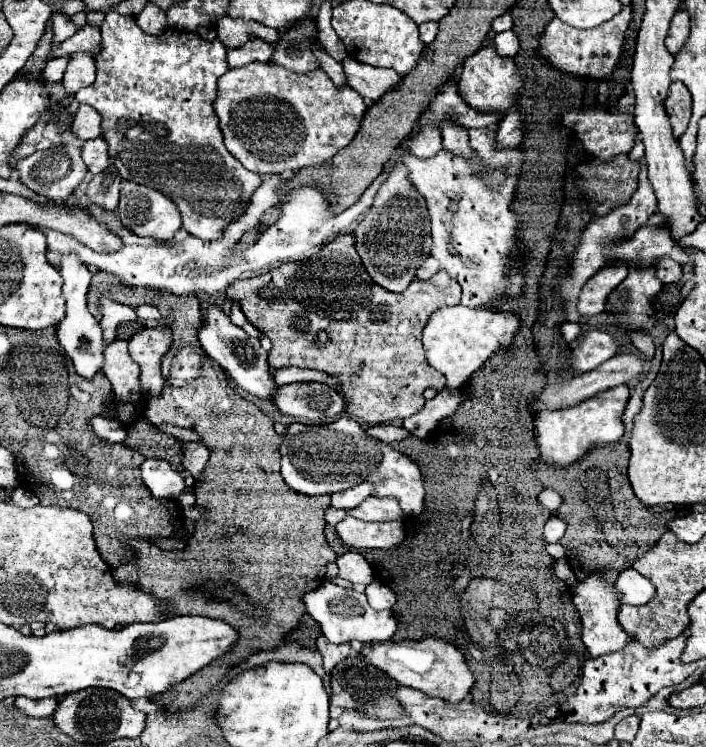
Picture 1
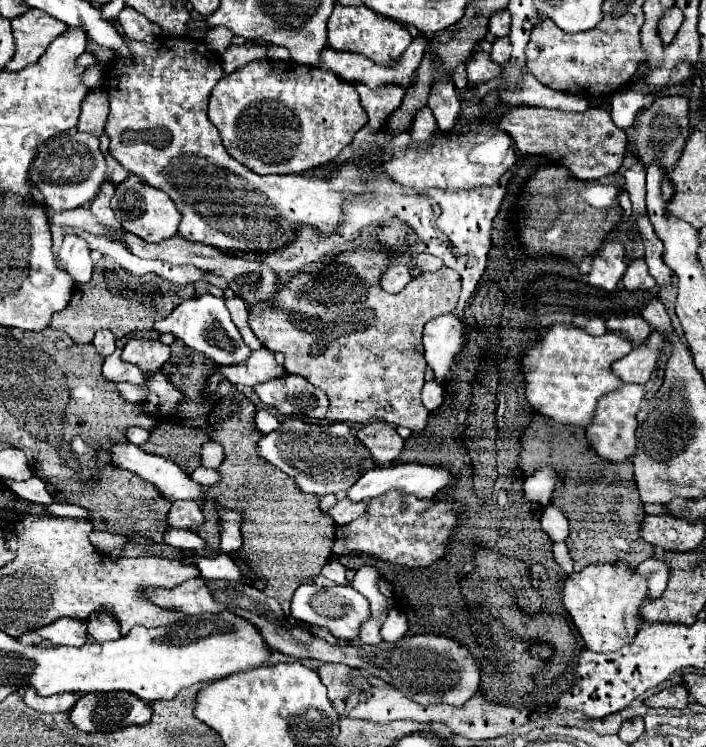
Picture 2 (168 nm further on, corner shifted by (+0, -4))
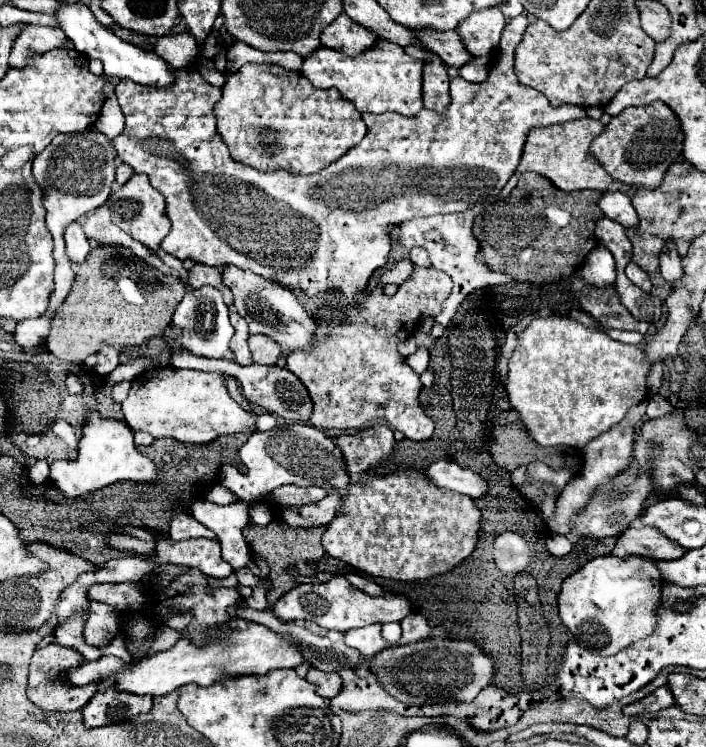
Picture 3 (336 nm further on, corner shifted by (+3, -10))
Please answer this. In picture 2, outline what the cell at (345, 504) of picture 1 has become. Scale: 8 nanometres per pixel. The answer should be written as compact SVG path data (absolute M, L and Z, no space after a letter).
M398 464L398 466L382 466L382 468L372 468L360 476L360 480L346 492L346 496L352 502L360 500L372 500L388 490L404 490L408 494L416 494L418 498L432 498L434 492L452 486L454 476L442 468L442 466L428 466L428 464Z

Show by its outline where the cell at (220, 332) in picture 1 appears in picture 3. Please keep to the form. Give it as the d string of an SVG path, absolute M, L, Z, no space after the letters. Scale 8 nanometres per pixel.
M203 286L199 290L191 290L183 296L183 300L179 302L179 306L175 308L173 314L173 322L171 326L179 328L179 344L189 350L195 356L205 356L205 358L229 358L231 348L229 342L233 338L233 326L229 322L229 314L227 314L227 306L223 302L223 296L219 290L211 288L211 286Z

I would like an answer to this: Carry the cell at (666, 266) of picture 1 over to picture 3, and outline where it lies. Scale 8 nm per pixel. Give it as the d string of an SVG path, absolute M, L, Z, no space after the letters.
M617 190L615 192L605 192L603 198L597 204L599 204L599 208L603 210L605 216L619 222L621 226L625 226L625 228L637 228L639 226L637 212L635 212L631 200L625 194L621 194Z

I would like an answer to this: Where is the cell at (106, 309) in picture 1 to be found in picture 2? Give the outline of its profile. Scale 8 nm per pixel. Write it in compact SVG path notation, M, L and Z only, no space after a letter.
M98 330L92 344L96 346L96 352L100 356L104 356L104 358L110 356L116 350L116 338L114 338L114 334L110 330Z

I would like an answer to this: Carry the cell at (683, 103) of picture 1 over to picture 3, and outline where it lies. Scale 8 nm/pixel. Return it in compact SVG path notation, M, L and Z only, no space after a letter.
M653 102L649 106L631 106L619 116L611 118L605 132L593 140L591 152L607 168L607 172L625 184L655 188L663 182L667 168L681 158L683 130L675 112L663 104Z

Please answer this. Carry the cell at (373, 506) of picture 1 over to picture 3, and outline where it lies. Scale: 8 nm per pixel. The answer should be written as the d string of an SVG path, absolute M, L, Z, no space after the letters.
M333 492L327 494L327 498L323 498L317 504L303 504L303 506L287 506L283 508L281 516L289 526L303 526L303 528L311 528L311 526L327 526L335 516L337 510L341 506L341 494Z

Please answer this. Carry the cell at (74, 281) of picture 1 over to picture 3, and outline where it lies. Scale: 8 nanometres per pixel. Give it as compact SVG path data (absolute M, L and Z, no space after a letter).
M73 222L71 226L67 226L67 230L65 230L65 244L67 244L67 256L69 256L71 262L75 262L75 264L85 262L91 246L89 246L89 240L85 238L83 230L79 228L79 224Z

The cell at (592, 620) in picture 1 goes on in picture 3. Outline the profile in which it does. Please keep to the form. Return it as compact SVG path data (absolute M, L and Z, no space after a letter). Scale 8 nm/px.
M609 556L593 558L575 574L563 580L563 588L559 594L559 616L579 646L589 650L591 654L613 656L619 650L627 648L629 644L653 632L657 622L655 610L659 608L661 586L663 586L663 580L659 578L659 570L651 560L643 560L639 556L625 556L625 558L613 558L613 560L609 560Z

